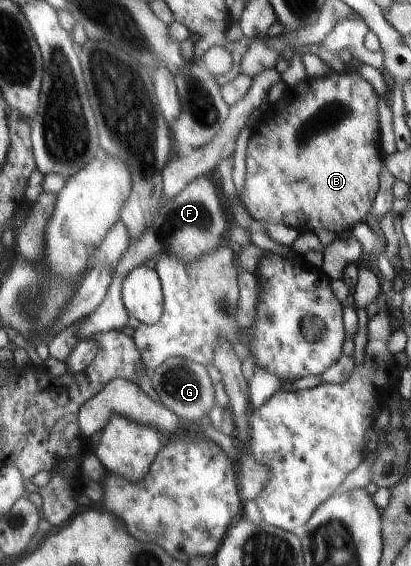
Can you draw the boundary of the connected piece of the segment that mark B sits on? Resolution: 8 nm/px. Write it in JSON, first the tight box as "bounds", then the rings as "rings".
{"bounds":[240,67,383,236],"rings":[[[348,67],[342,72],[334,71],[323,77],[306,77],[299,84],[294,86],[285,84],[282,98],[278,100],[267,112],[257,116],[254,128],[250,134],[246,150],[246,174],[243,186],[243,193],[240,200],[247,209],[247,212],[259,222],[267,224],[277,224],[277,226],[287,226],[295,228],[300,234],[316,233],[317,230],[330,230],[336,232],[338,236],[353,228],[355,224],[365,220],[371,210],[376,192],[379,188],[379,177],[383,166],[383,152],[381,150],[381,136],[379,117],[377,112],[377,96],[373,86],[361,76],[358,69]]]}

